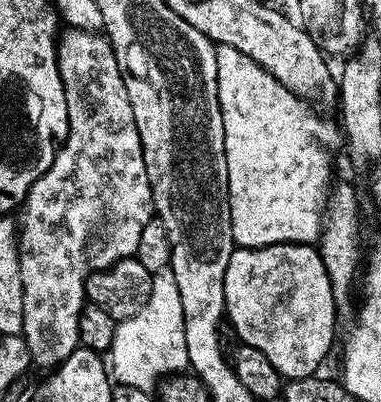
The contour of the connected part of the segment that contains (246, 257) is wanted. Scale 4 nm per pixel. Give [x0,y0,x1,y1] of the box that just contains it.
[225,244,335,380]

